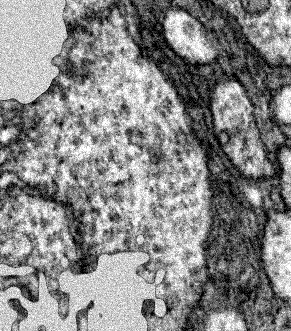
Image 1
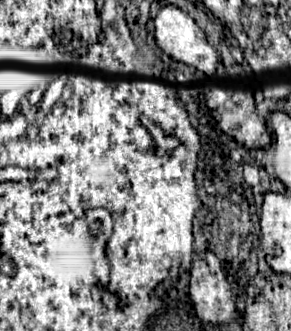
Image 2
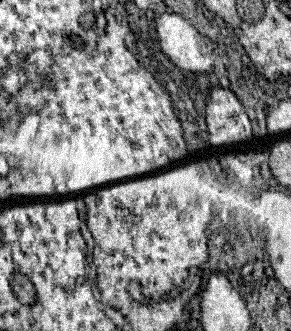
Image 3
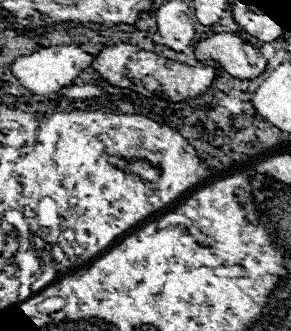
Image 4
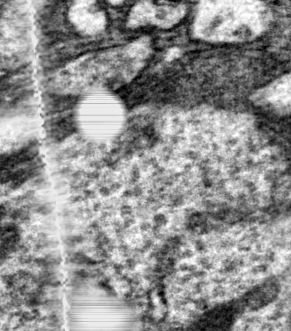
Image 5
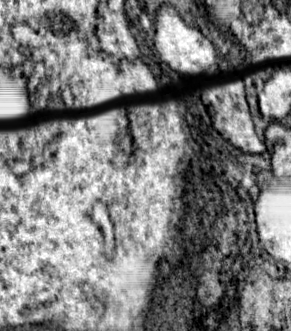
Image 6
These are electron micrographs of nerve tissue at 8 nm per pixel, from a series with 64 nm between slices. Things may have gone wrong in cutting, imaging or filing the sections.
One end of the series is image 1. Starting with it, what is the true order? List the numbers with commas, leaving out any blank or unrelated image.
1, 3, 5, 2, 4, 6

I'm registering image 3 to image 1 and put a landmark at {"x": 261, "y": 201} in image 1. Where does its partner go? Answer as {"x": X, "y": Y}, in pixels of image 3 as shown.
{"x": 252, "y": 181}

